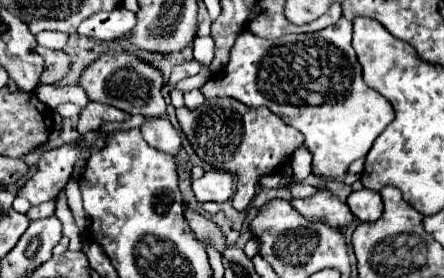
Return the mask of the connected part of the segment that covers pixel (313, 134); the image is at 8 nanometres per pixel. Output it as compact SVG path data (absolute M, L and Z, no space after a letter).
M340 18L334 26L318 30L314 34L290 34L278 40L266 40L252 34L250 30L244 30L232 46L228 66L202 86L202 94L206 100L228 96L250 108L266 106L270 112L280 116L288 126L304 134L304 142L314 156L312 170L316 176L344 178L348 166L354 160L364 158L372 148L374 140L394 120L392 104L374 88L366 86L362 78L362 66L350 42L352 22L348 22L346 18Z

